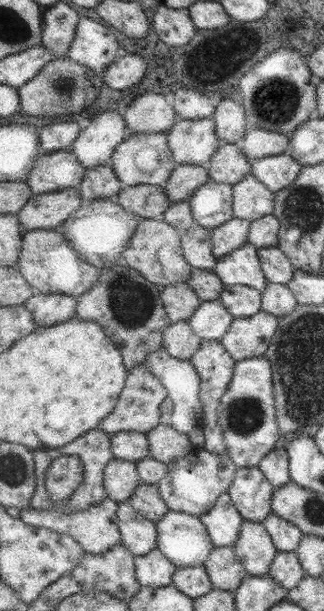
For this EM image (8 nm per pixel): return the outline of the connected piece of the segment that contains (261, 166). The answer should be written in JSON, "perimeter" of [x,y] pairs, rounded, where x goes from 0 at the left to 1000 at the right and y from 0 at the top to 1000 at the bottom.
{"perimeter":[[[877,252],[812,260],[781,260],[775,265],[778,286],[802,298],[812,298],[849,318],[895,303],[901,304],[938,275],[929,265],[910,264],[895,254]]]}

